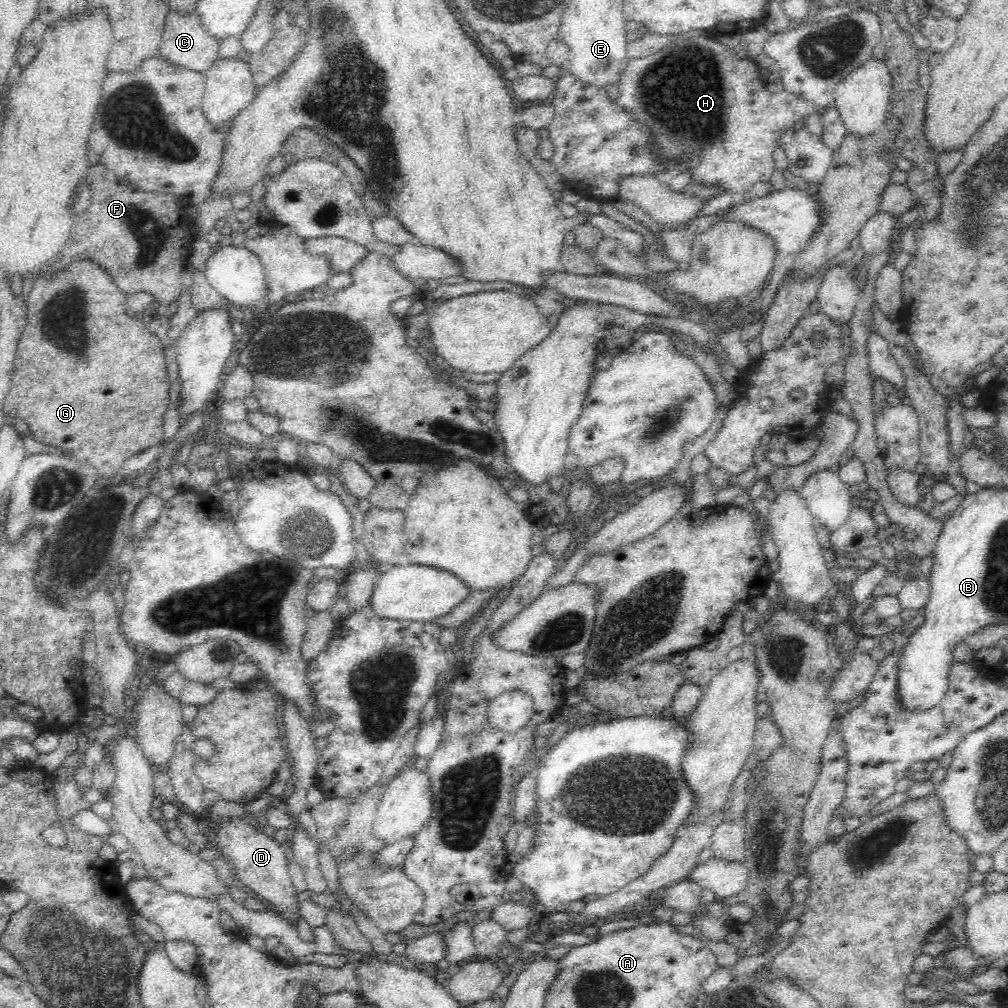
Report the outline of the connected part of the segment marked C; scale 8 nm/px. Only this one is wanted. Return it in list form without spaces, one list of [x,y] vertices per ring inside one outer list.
[[[170,11],[165,23],[163,41],[159,48],[162,59],[174,66],[202,74],[213,66],[220,42],[204,31],[197,12]]]

